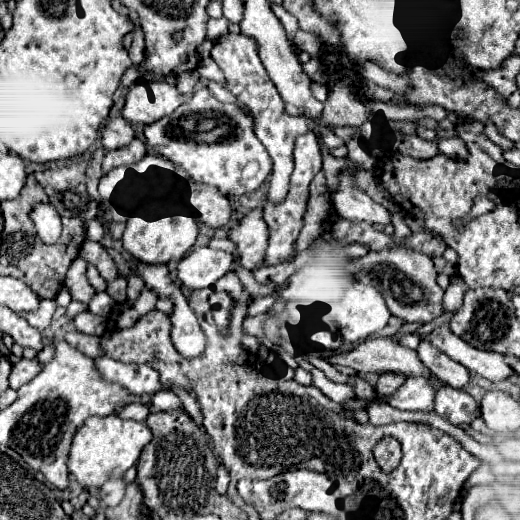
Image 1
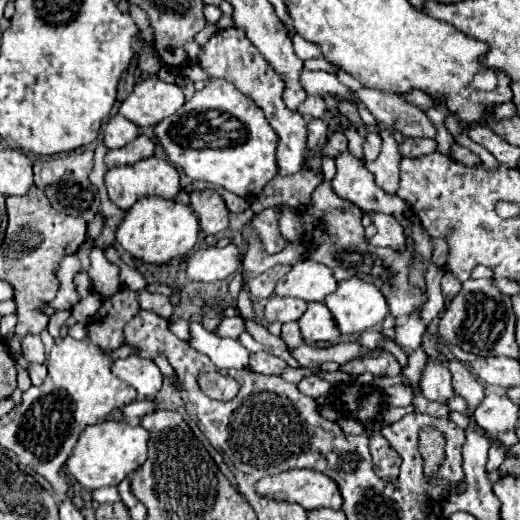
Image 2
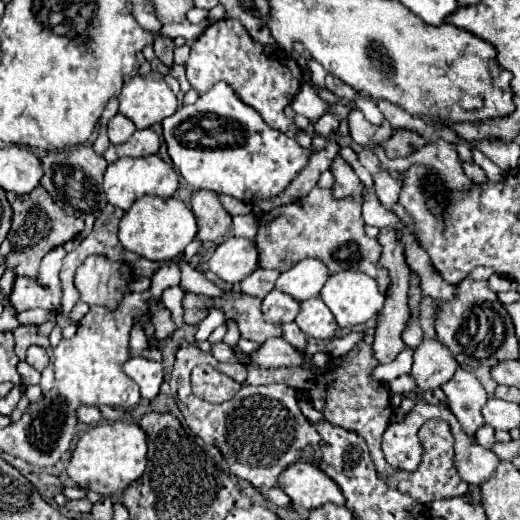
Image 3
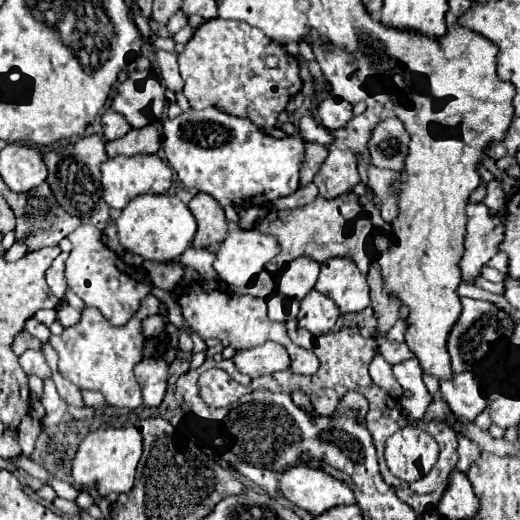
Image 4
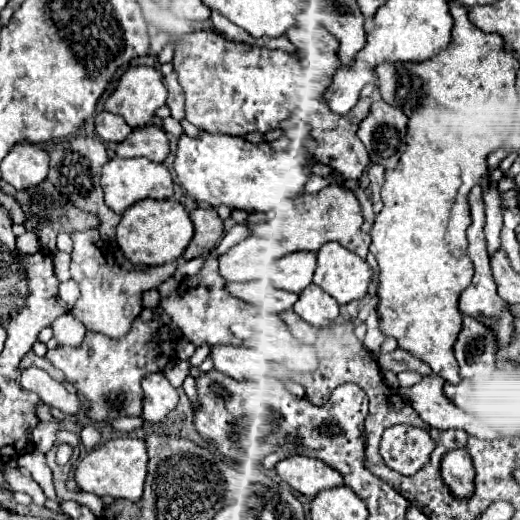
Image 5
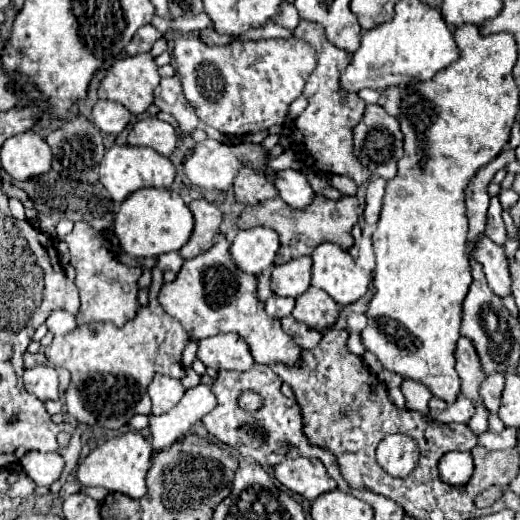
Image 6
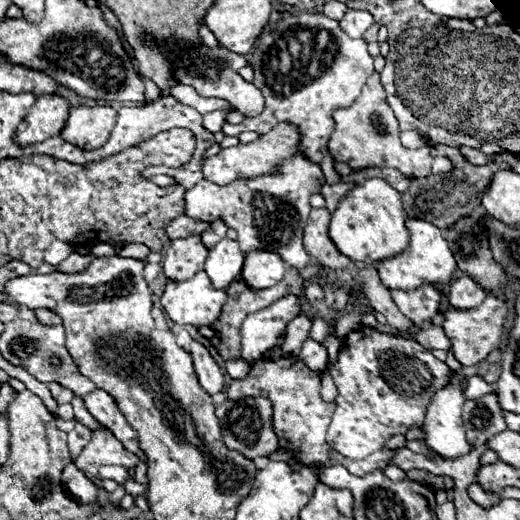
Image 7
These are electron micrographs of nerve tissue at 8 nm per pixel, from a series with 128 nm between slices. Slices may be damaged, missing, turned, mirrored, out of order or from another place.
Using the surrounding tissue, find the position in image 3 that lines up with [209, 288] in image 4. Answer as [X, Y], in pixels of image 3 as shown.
[202, 285]

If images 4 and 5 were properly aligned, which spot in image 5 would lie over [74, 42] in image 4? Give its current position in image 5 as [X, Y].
[77, 52]

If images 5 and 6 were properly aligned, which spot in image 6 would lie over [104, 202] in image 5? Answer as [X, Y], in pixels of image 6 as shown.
[105, 195]

